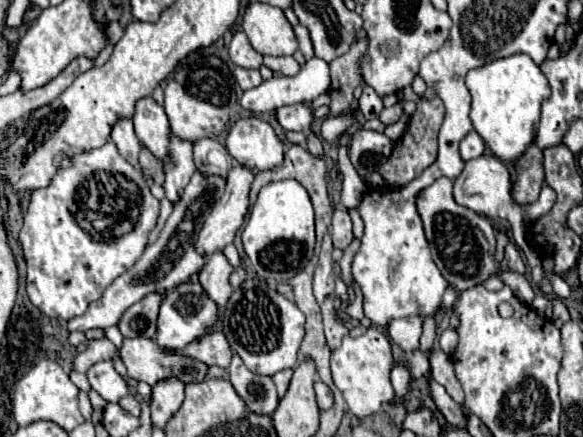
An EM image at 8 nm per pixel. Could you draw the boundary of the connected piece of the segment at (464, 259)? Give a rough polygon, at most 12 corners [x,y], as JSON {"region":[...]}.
{"region":[[452,180],[418,194],[434,256],[458,292],[494,272],[532,306],[536,292],[494,264],[484,216],[458,206]]}

